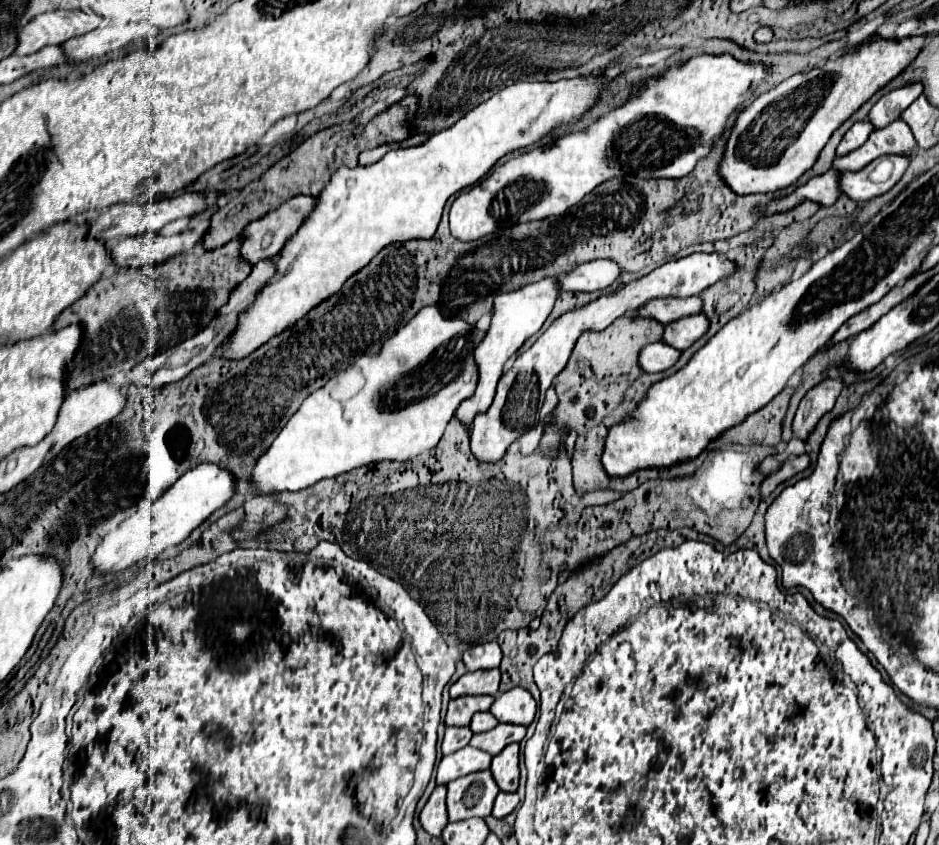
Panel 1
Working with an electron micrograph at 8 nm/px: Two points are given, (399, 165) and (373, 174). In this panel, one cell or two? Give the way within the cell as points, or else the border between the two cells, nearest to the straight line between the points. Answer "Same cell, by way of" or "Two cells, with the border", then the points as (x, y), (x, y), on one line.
Same cell, by way of (389, 178)

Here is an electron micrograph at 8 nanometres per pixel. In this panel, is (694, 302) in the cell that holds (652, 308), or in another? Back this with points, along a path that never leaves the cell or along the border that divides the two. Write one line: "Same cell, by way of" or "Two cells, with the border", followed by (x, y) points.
Same cell, by way of (672, 307)

